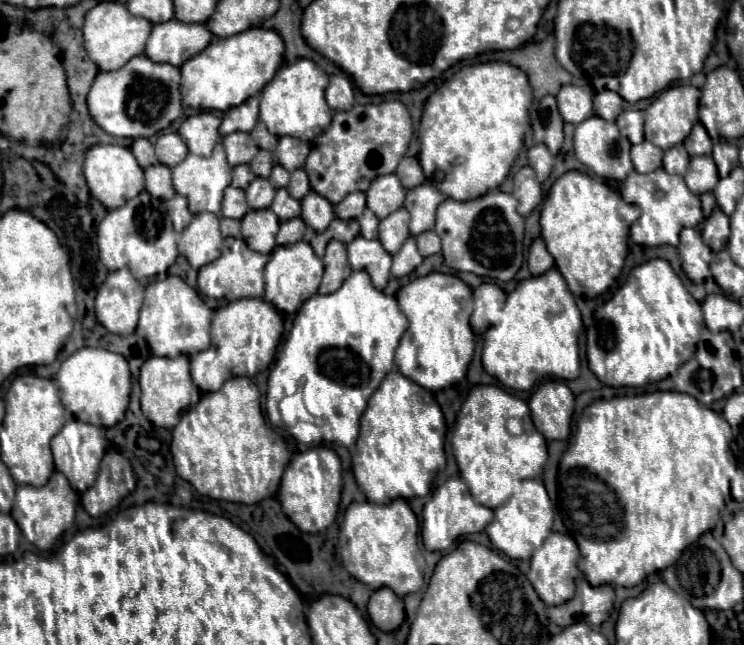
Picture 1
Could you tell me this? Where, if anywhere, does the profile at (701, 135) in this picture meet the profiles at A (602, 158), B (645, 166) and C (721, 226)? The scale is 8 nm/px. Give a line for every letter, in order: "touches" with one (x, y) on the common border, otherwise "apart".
A: apart
B: apart
C: apart

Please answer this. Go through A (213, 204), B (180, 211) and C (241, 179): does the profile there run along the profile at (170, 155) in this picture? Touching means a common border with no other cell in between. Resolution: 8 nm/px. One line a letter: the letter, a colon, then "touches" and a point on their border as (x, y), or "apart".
A: touches (179, 162)
B: apart
C: apart

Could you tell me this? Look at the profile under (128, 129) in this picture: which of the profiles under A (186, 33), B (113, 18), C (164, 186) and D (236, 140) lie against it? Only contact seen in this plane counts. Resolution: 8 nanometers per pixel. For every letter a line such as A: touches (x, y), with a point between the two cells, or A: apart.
A: touches (161, 62)
B: touches (123, 65)
C: apart
D: apart

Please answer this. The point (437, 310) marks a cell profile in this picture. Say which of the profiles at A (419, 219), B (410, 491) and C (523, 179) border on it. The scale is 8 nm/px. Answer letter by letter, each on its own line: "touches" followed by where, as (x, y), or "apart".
A: apart
B: touches (413, 381)
C: apart

